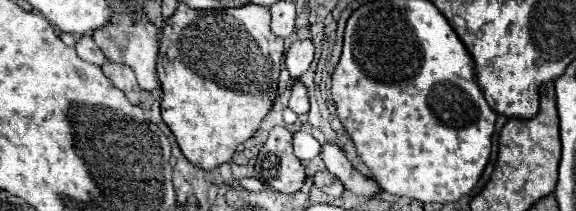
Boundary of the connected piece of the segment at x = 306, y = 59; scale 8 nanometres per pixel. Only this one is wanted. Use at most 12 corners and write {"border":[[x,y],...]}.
{"border":[[298,39],[286,67],[298,79],[314,61],[314,41]]}

